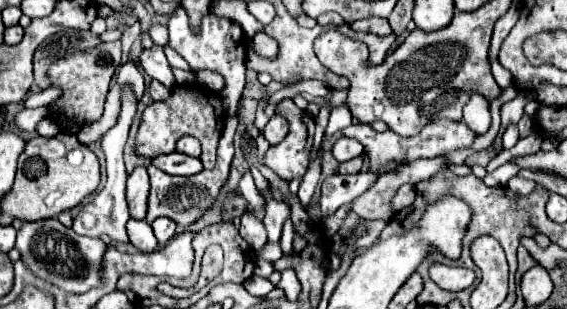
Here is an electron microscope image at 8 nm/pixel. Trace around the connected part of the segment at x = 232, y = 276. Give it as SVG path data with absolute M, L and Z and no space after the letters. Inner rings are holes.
M221 222L221 224L211 224L211 226L203 228L193 238L195 282L200 274L202 256L207 246L211 246L211 244L219 244L223 248L225 266L223 266L223 272L211 284L207 284L207 290L211 290L217 284L225 284L225 282L243 284L247 278L253 276L255 254L251 250L251 246L241 238L239 230L231 222Z

